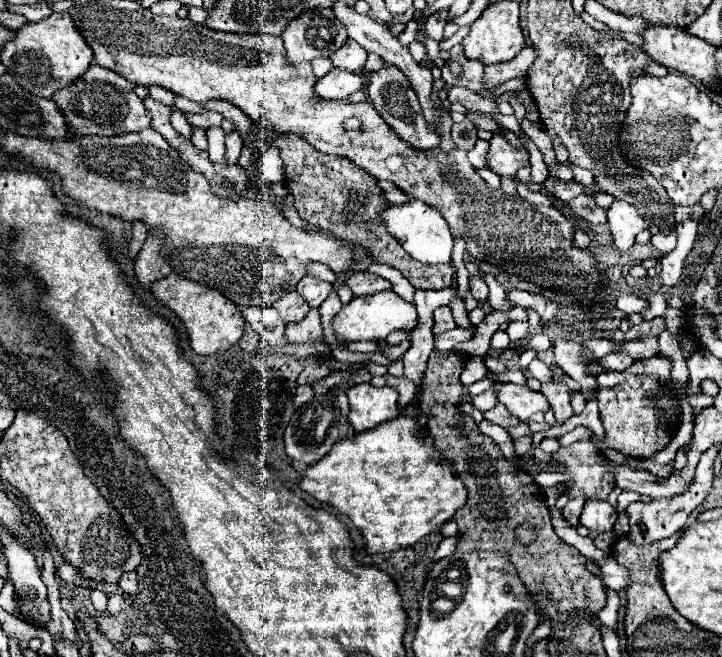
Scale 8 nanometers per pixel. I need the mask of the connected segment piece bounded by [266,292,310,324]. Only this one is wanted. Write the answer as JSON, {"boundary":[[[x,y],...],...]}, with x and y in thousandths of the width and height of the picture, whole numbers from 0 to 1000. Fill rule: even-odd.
{"boundary":[[[402,444],[402,447],[391,451],[388,457],[382,457],[380,463],[368,463],[368,466],[380,469],[388,478],[388,484],[393,487],[393,493],[418,490],[429,475],[429,466],[413,451],[413,444]]]}

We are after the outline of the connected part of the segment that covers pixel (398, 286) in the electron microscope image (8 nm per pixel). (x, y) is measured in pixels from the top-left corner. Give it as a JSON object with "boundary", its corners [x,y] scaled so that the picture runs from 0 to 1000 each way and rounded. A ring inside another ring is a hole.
{"boundary":[[[510,399],[507,411],[518,414],[518,417],[526,417],[529,423],[535,423],[543,435],[546,435],[546,444],[554,451],[554,454],[562,454],[571,460],[573,454],[573,435],[543,405],[535,405],[535,402],[524,402],[524,399]]]}

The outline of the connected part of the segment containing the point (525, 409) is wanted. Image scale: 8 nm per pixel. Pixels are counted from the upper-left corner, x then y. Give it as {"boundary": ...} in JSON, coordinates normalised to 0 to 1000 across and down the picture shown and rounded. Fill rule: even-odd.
{"boundary":[[[693,584],[684,591],[690,612],[704,621],[709,633],[715,633],[720,642],[731,642],[737,630],[756,627],[759,612],[751,597],[737,597],[731,588],[715,588],[715,584]]]}

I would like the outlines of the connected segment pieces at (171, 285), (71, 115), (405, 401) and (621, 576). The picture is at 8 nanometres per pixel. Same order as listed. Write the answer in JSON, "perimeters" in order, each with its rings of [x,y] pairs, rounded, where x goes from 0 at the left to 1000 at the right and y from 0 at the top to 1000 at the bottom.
{"perimeters":[[[[235,417],[233,423],[213,429],[208,441],[222,463],[235,469],[252,487],[269,539],[299,539],[305,533],[324,527],[338,508],[338,487],[335,481],[330,481],[327,463],[319,463],[313,451],[307,451],[305,444],[296,444],[294,438],[285,438]]],[[[125,97],[125,104],[100,128],[78,137],[72,152],[89,174],[100,204],[166,207],[208,195],[208,174],[202,170],[199,155],[186,143],[186,128],[136,97]]],[[[518,572],[512,578],[515,588],[540,588],[551,597],[551,621],[554,621],[554,630],[562,630],[562,618],[573,609],[573,584],[568,584],[568,578],[562,578],[560,572],[557,575],[548,575],[548,572]]],[[[842,846],[839,852],[828,852],[825,855],[831,871],[834,871],[834,886],[839,895],[845,898],[867,898],[867,889],[873,889],[873,877],[870,871],[850,852],[850,846]]]]}

